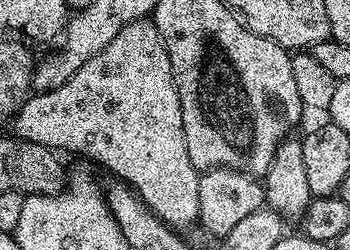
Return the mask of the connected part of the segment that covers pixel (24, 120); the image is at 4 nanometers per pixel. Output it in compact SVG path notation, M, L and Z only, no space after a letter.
M137 20L126 24L106 48L99 50L74 71L62 85L36 92L18 111L19 137L37 142L57 152L77 150L96 162L101 162L119 181L136 191L152 211L173 228L188 226L199 219L198 184L200 174L186 152L182 132L182 112L172 78L170 56L162 44L155 21Z

